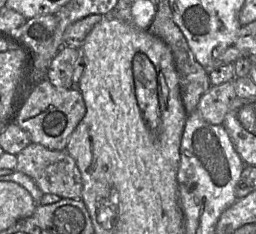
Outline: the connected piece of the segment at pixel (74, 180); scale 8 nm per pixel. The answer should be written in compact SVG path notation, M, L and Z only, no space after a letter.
M31 142L16 157L16 170L32 178L43 194L82 198L81 173L66 149L50 150Z

